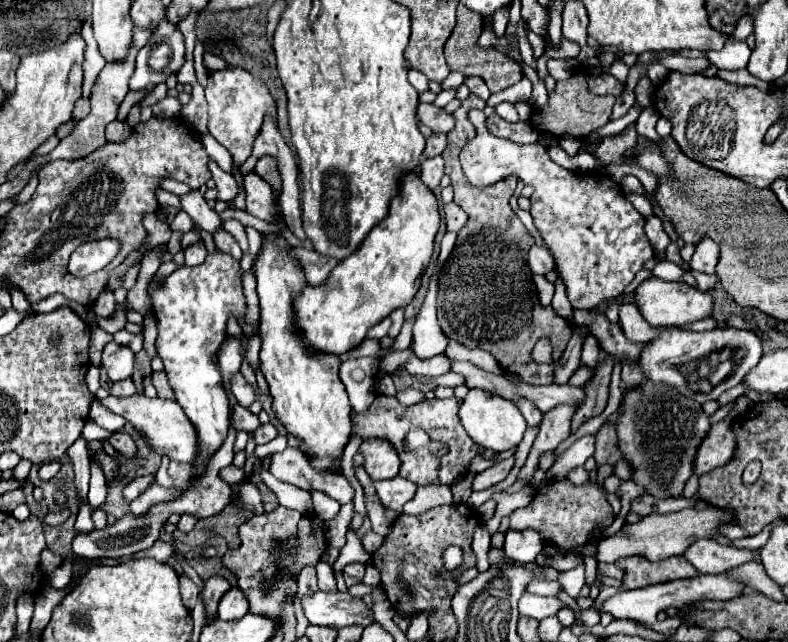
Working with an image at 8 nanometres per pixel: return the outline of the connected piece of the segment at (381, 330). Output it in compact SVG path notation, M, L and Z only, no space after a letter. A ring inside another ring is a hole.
M384 318L384 320L382 320L382 322L378 322L374 328L370 328L368 338L374 338L374 340L384 338L384 336L386 336L386 332L388 332L388 328L390 328L390 324L392 324L392 320L390 320L390 318Z

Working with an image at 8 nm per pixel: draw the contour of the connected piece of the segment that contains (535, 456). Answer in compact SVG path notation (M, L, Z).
M560 404L558 408L552 408L550 412L544 414L544 420L540 424L540 432L534 440L534 446L532 446L524 466L518 472L518 480L522 480L524 484L530 484L530 480L538 468L540 456L548 450L554 452L556 446L570 436L570 422L572 422L576 408L578 408L576 404Z

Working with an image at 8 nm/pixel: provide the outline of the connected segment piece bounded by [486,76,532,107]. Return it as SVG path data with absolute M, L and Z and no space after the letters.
M524 76L518 83L508 87L502 92L491 94L486 104L492 107L497 106L503 101L511 103L528 101L532 93L532 82Z

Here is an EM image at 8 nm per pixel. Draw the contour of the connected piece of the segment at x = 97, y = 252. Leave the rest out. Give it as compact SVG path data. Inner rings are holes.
M113 238L86 242L72 252L68 272L72 276L78 276L78 278L84 278L84 276L98 272L113 260L119 248L119 242Z

